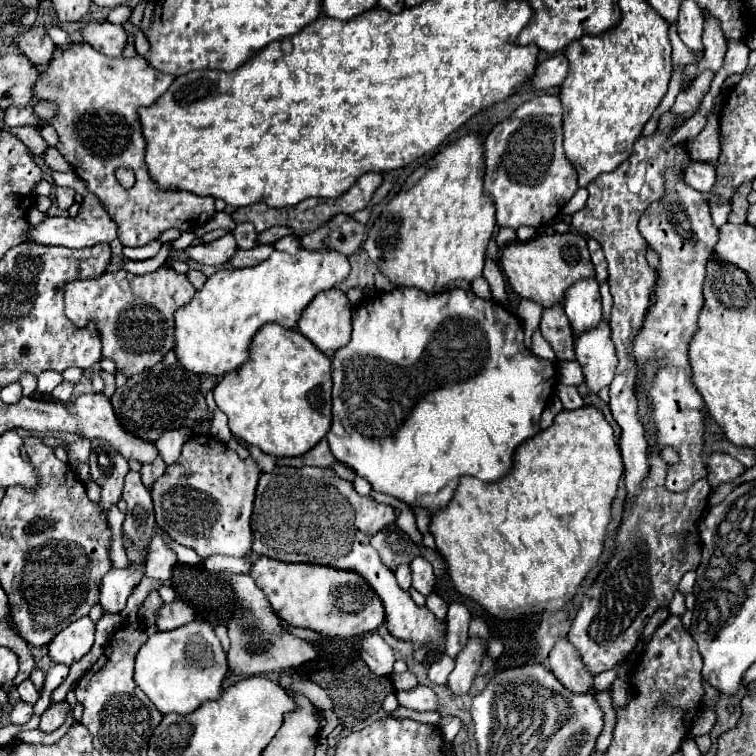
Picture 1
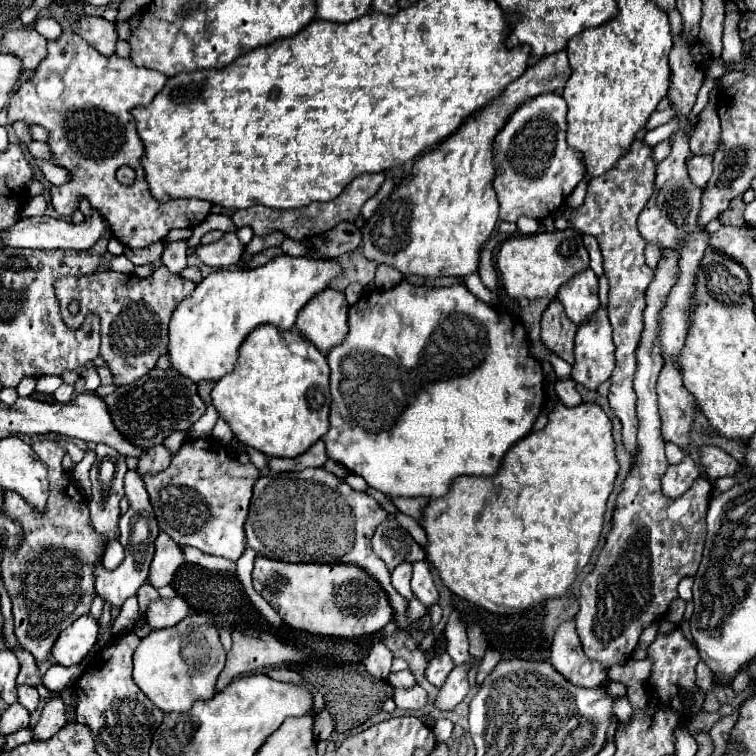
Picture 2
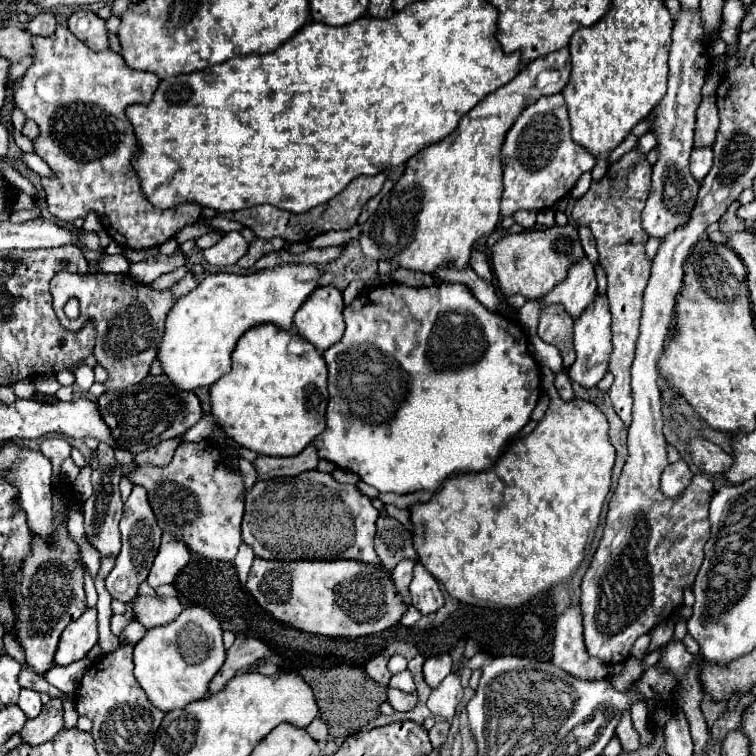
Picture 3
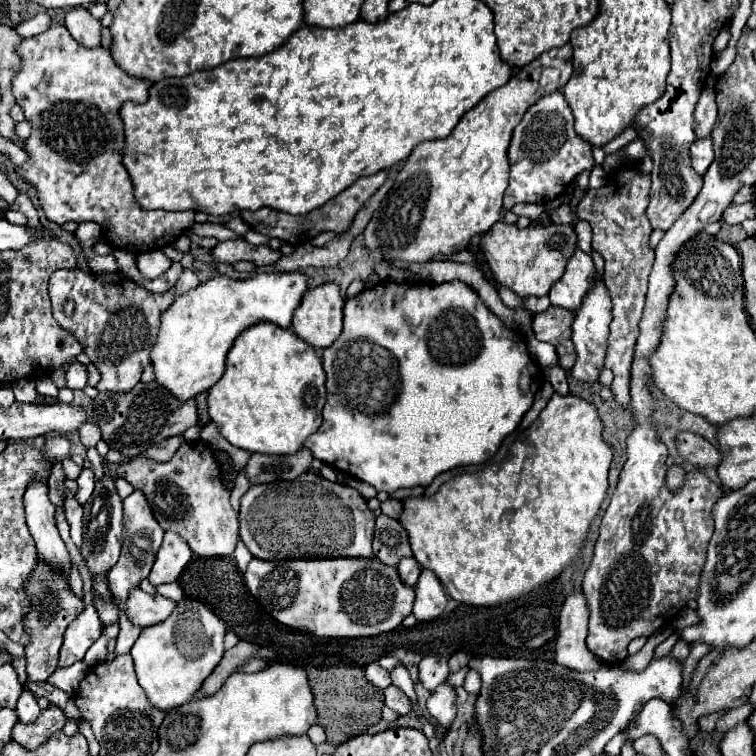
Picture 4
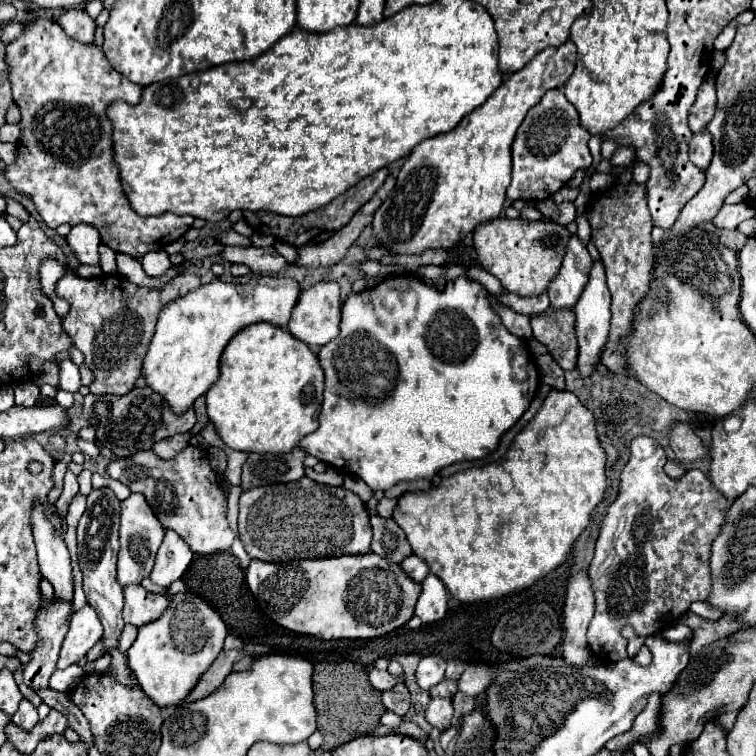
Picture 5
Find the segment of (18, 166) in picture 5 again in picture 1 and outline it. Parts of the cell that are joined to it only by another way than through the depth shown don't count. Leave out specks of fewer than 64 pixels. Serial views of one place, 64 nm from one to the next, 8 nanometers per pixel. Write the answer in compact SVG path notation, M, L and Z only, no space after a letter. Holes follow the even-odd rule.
M72 42L68 50L60 50L56 46L48 68L40 74L40 80L36 80L36 84L34 84L32 104L28 104L26 108L8 108L6 116L4 116L4 122L10 128L14 128L14 126L38 126L38 122L42 122L42 120L38 120L38 116L34 112L34 106L42 100L54 102L58 112L56 112L54 120L50 120L50 124L58 132L58 146L56 146L58 152L74 168L76 176L80 180L84 180L88 192L98 196L100 204L106 206L106 212L110 214L110 218L114 218L114 222L118 226L120 242L124 246L146 246L148 242L156 240L168 228L178 228L182 232L196 230L196 228L204 226L216 212L214 210L214 198L200 198L200 196L194 196L190 192L162 192L162 190L158 190L158 186L148 176L148 168L144 164L146 140L142 136L142 128L140 128L140 120L138 120L136 110L140 106L152 106L162 96L162 92L168 90L172 80L174 80L174 76L158 72L142 56L136 56L136 58L122 58L122 56L120 58L108 58L104 54L98 54L86 42L82 42L82 44ZM120 166L132 168L134 174L136 174L136 184L130 190L124 190L118 184L118 180L114 178L114 172ZM56 188L54 196L56 196L56 204L60 210L68 210L74 204L74 190L70 188Z

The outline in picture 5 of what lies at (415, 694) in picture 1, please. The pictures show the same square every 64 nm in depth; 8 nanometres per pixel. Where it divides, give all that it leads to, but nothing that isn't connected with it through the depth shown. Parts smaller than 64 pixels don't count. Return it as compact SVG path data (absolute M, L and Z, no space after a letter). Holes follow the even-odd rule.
M398 684L396 688L388 690L382 694L382 702L386 706L386 710L398 714L398 716L404 716L410 708L410 692L406 688L406 684Z

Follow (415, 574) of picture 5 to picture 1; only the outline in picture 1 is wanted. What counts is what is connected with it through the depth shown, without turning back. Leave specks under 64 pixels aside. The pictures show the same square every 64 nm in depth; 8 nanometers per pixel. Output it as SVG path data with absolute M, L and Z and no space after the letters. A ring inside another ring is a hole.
M400 564L400 566L394 570L394 576L396 576L398 586L402 586L404 590L410 590L412 574L410 574L410 566L408 566L408 564Z

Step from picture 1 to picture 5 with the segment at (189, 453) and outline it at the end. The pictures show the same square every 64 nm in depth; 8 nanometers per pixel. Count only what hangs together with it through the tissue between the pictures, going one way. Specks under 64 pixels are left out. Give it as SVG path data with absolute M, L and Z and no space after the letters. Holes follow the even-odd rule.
M188 446L172 460L162 460L160 456L154 456L152 450L136 452L128 458L112 460L106 466L106 474L126 484L132 492L144 494L162 526L174 530L196 554L230 550L236 534L228 528L226 496L210 468L206 450Z

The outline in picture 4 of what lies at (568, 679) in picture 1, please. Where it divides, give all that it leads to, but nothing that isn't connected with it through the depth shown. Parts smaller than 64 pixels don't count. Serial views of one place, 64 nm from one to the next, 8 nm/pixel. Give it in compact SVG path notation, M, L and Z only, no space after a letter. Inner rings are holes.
M576 590L568 594L560 612L556 638L558 664L578 672L590 672L600 668L600 660L586 648L586 632L588 632L588 604L584 592Z

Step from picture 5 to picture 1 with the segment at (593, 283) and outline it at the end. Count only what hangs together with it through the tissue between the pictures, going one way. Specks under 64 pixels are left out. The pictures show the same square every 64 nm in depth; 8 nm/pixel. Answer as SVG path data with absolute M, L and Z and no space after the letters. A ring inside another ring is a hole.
M608 322L598 324L598 328L590 328L590 332L582 332L582 336L576 340L574 352L584 372L584 384L592 392L598 392L612 382L616 370L616 352L610 340Z

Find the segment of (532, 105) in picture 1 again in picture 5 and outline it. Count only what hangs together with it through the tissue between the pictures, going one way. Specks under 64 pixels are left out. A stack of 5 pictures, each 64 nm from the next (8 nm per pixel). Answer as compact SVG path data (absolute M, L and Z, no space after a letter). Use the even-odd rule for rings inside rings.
M560 88L548 90L542 96L542 100L528 110L524 122L520 124L520 128L516 132L516 140L512 144L512 162L514 162L514 166L512 166L512 182L508 186L506 196L512 202L514 200L544 200L544 198L550 198L554 192L558 192L574 176L574 172L578 168L588 168L592 164L588 138L590 138L590 134L586 132L586 128L582 128L582 124L578 120L578 112L566 100L564 92Z

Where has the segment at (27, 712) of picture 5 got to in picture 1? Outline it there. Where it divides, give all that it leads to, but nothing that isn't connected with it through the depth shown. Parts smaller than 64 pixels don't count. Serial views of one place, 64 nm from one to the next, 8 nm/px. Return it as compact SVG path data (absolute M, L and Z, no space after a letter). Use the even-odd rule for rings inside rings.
M32 680L22 682L16 690L18 690L18 694L20 694L20 700L22 700L22 702L26 702L26 704L34 704L34 702L40 698L40 694L38 694L38 690L34 688Z

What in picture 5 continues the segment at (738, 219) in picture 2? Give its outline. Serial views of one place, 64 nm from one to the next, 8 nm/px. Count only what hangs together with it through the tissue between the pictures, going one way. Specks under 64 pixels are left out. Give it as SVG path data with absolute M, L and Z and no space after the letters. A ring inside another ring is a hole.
M720 230L718 234L720 234L720 242L734 252L738 252L738 246L744 246L748 240L748 236L744 236L740 230Z

